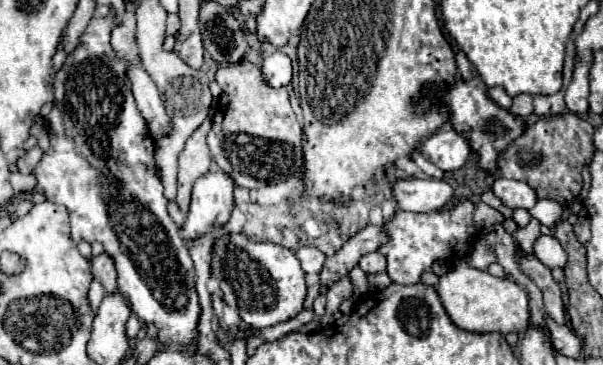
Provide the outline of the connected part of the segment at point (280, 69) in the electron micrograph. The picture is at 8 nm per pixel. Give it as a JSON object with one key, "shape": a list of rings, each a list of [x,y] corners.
{"shape":[[[276,50],[268,58],[264,58],[262,74],[264,74],[266,82],[274,88],[288,86],[292,80],[292,60],[288,58],[288,54],[282,54],[280,50]]]}

